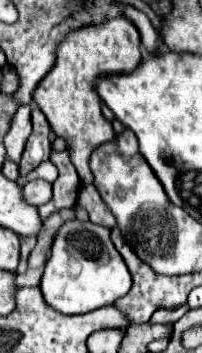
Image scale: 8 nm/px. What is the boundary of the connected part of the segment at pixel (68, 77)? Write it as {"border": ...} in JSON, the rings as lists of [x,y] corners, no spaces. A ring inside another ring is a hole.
{"border":[[[127,18],[107,20],[99,26],[87,26],[79,32],[71,32],[57,48],[57,64],[33,92],[33,102],[47,116],[51,130],[67,142],[67,152],[83,184],[91,184],[93,174],[89,168],[91,152],[115,140],[111,122],[101,114],[101,98],[95,90],[99,76],[133,72],[141,62],[141,38],[135,24]]]}

